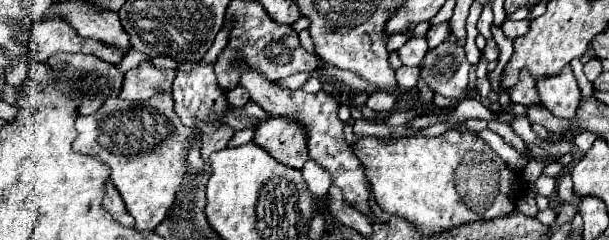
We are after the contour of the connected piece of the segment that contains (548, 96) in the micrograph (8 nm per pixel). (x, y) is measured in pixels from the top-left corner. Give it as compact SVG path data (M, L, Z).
M567 65L559 75L537 79L537 89L541 103L557 117L573 119L581 101L581 89L573 75L573 69Z

